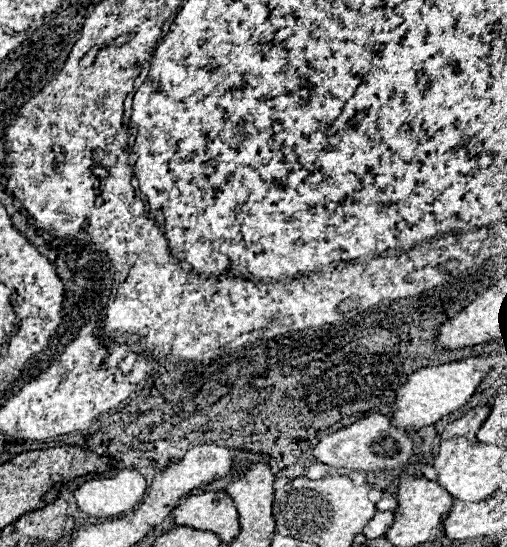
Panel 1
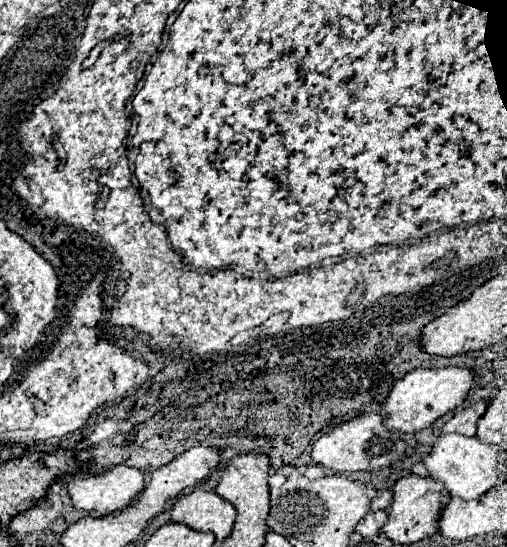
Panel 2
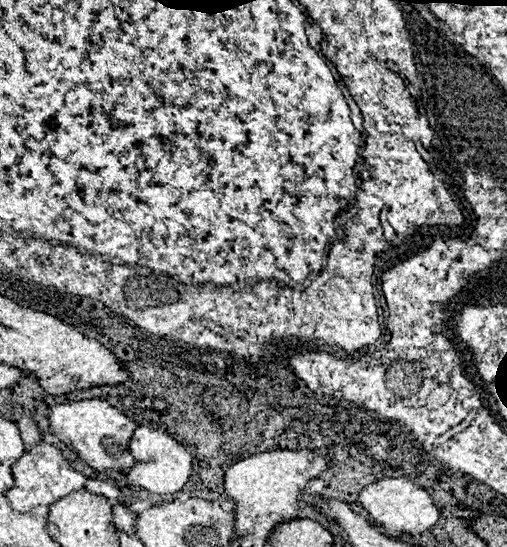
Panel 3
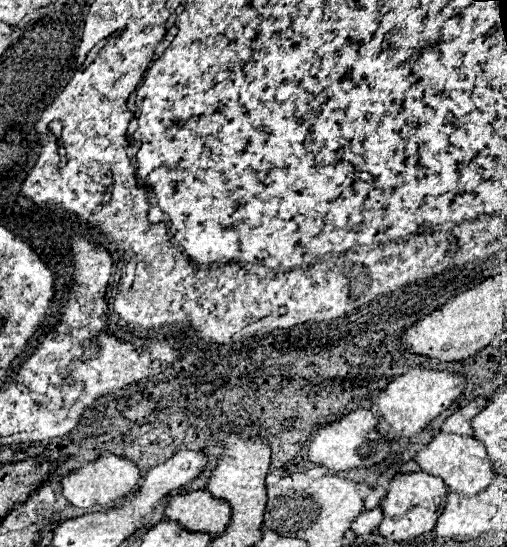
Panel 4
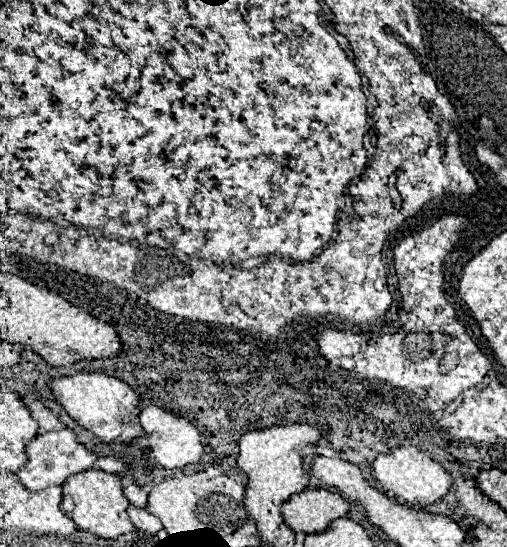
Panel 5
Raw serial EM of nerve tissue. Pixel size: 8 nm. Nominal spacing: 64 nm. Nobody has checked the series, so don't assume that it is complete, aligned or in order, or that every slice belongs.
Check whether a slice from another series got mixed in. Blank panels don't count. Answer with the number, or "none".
none

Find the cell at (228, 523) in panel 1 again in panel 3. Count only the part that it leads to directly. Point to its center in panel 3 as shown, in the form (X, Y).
(294, 542)

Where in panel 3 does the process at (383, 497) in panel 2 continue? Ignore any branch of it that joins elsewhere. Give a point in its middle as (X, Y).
(124, 520)

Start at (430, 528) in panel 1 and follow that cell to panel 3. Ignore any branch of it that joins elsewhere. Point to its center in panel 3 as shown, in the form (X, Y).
(85, 525)

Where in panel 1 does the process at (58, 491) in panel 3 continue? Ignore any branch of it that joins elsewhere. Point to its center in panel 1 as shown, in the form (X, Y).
(471, 472)

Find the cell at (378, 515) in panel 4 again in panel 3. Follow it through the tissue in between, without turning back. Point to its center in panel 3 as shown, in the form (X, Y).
(131, 546)

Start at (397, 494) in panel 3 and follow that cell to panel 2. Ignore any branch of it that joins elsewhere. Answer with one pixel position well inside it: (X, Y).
(106, 493)

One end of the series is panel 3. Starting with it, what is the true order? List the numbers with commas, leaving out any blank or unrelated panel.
3, 5, 4, 2, 1

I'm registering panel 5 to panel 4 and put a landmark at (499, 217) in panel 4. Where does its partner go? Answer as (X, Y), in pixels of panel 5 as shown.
(7, 217)

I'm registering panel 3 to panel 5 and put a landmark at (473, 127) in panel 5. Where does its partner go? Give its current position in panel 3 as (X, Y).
(469, 165)

